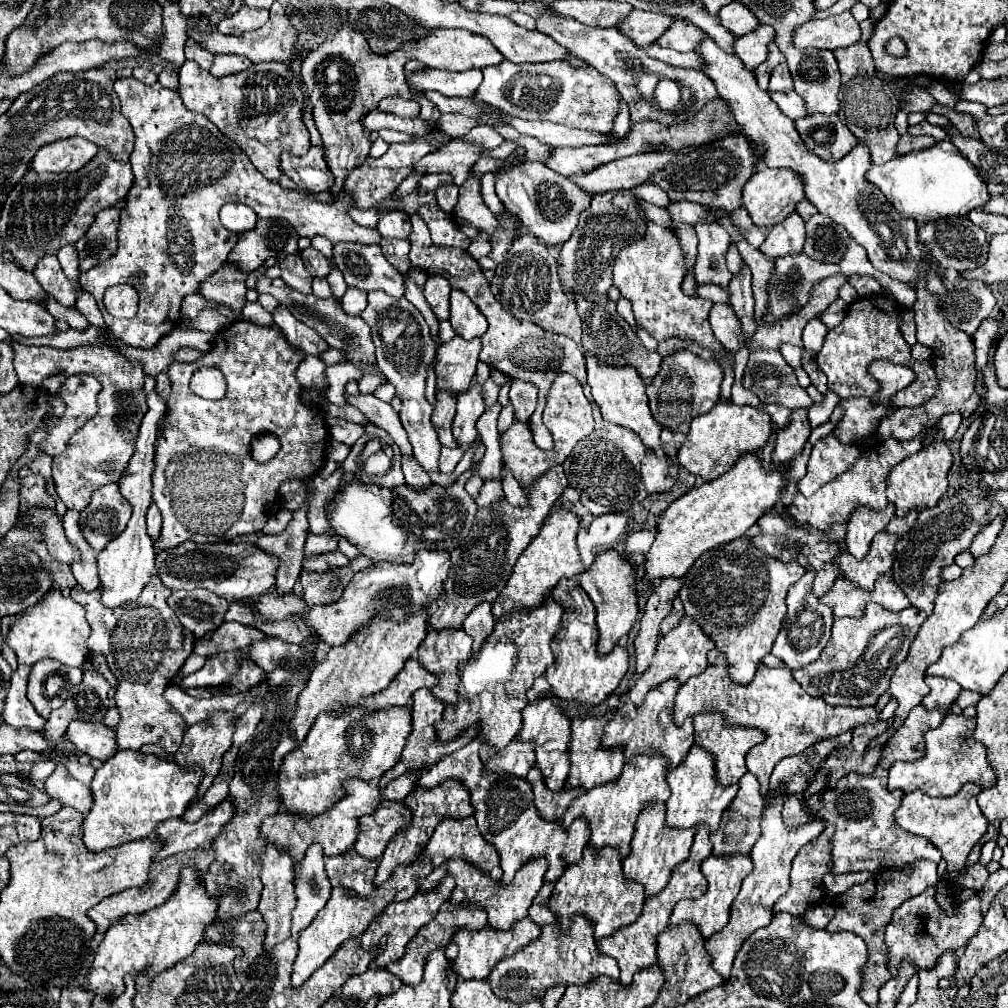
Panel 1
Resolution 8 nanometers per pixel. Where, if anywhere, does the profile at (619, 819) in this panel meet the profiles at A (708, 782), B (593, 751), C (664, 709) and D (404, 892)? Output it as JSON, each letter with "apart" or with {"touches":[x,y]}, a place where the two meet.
{"A":{"touches":[668,784]},"B":{"touches":[609,782]},"C":{"touches":[651,754]},"D":"apart"}

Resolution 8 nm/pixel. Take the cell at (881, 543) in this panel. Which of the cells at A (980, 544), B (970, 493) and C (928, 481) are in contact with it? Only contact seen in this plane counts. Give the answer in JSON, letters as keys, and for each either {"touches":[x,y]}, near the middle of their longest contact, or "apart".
{"A":"apart","B":{"touches":[894,555]},"C":"apart"}

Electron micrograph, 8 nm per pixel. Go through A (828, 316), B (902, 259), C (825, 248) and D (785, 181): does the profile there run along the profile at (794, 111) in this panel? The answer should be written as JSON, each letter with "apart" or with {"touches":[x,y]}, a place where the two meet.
{"A":"apart","B":{"touches":[779,108]},"C":"apart","D":"apart"}

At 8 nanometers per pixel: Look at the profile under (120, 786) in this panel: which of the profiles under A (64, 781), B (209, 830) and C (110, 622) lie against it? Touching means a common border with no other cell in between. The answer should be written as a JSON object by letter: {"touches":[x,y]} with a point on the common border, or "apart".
{"A":{"touches":[93,799]},"B":{"touches":[164,821]},"C":{"touches":[128,749]}}

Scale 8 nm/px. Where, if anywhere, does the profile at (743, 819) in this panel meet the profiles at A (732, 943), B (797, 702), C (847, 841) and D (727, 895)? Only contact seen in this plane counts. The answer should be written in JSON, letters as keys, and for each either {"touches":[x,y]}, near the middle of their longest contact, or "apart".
{"A":{"touches":[759,825]},"B":{"touches":[758,783]},"C":"apart","D":{"touches":[730,854]}}

